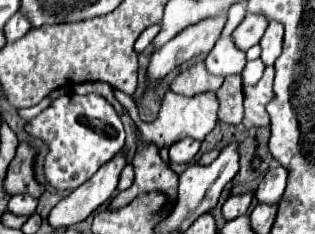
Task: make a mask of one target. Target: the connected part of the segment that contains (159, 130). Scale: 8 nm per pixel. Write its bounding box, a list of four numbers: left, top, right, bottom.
[113,88,218,150]

